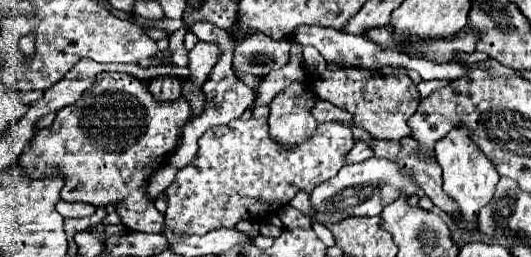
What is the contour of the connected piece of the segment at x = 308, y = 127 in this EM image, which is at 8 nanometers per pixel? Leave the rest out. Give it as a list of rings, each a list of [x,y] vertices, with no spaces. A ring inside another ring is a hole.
[[[309,82],[293,84],[279,92],[269,104],[271,114],[267,122],[273,142],[281,146],[299,146],[315,130],[317,122],[309,112],[309,108],[315,104],[315,94],[307,86]],[[301,102],[307,102],[307,110],[301,106]]]

